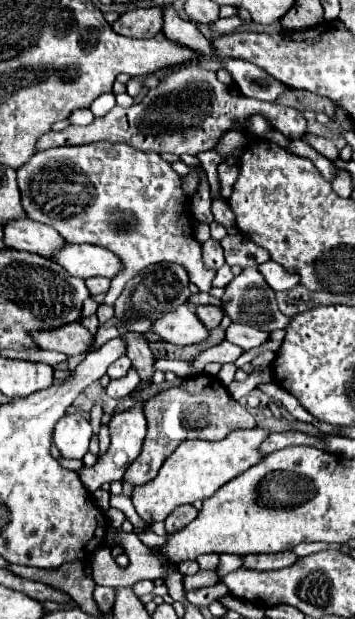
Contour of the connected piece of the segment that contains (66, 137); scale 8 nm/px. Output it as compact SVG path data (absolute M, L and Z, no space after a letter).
M185 66L175 72L167 72L159 86L149 90L143 102L133 104L131 108L115 106L107 116L95 118L89 126L69 126L61 132L47 132L37 140L35 150L41 152L57 146L77 146L107 140L125 142L139 150L159 150L159 154L173 152L197 156L199 152L215 150L225 132L233 128L247 130L247 120L255 114L261 114L273 130L279 130L287 138L299 138L299 134L305 132L305 118L295 108L241 96L229 86L221 84L215 72L205 70L203 66Z

